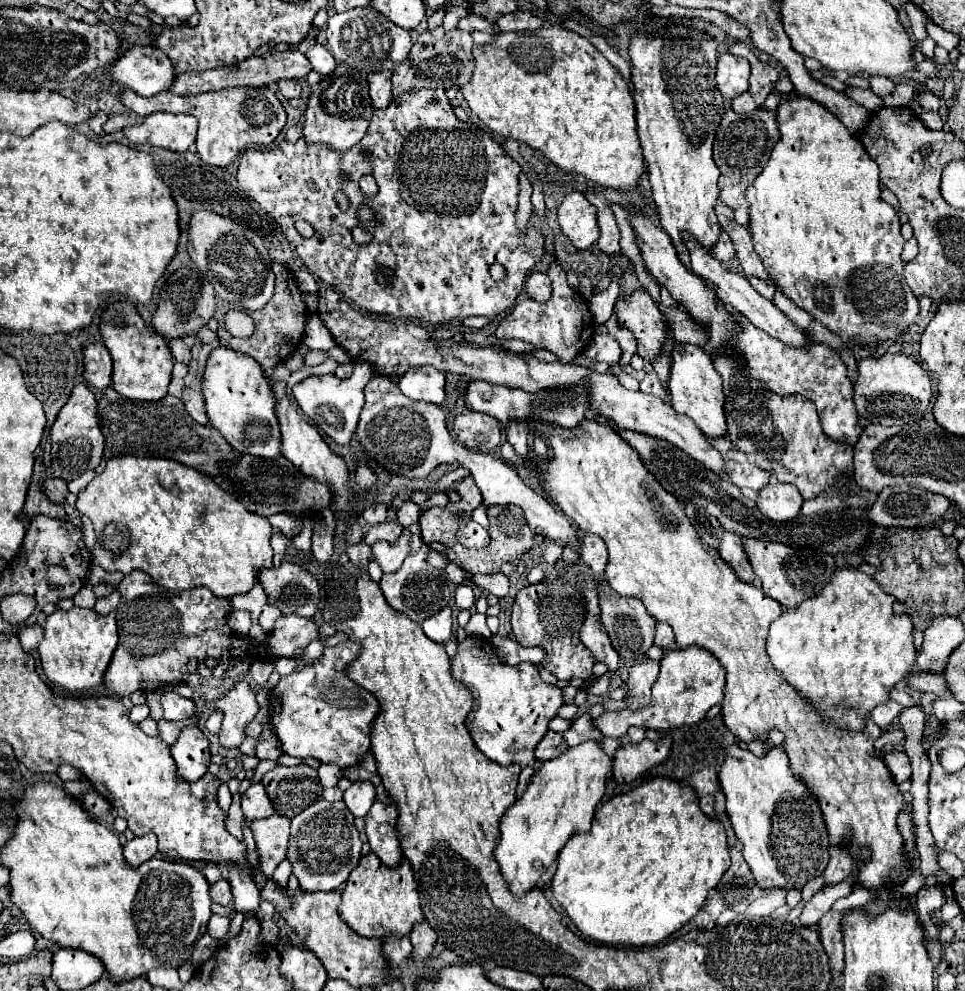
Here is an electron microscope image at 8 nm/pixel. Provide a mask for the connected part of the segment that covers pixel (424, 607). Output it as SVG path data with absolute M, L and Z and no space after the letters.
M422 545L416 553L410 553L402 567L396 573L384 573L380 579L380 589L386 597L386 601L400 613L404 613L406 617L410 617L416 623L422 623L426 617L438 613L440 609L444 609L450 601L450 587L448 587L448 579L444 569L432 567L426 557L428 557L430 549L426 545Z

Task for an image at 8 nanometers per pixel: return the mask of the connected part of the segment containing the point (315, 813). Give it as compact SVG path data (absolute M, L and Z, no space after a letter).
M324 799L316 801L290 821L290 841L286 857L292 863L292 875L296 875L300 891L336 891L342 883L348 881L350 871L360 861L362 841L358 829L352 825L354 815L346 809L344 801L328 803Z

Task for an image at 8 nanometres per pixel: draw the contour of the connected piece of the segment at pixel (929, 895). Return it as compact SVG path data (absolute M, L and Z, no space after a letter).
M934 885L934 887L922 887L916 895L916 913L920 917L920 921L924 921L928 925L928 933L932 937L938 937L938 929L932 923L932 915L936 909L940 909L946 903L944 891L942 887Z

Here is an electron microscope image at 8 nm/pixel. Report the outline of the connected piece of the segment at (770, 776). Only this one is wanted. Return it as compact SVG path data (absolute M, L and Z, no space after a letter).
M736 743L728 745L724 753L726 755L718 779L726 795L726 813L734 825L738 841L744 845L742 855L752 875L762 889L802 889L806 881L814 879L816 875L822 875L826 869L830 841L826 833L826 823L822 821L822 809L818 809L814 797L810 797L810 789L806 789L806 785L802 785L802 781L794 777L782 745L770 747L764 757L756 757L754 753L738 747Z

